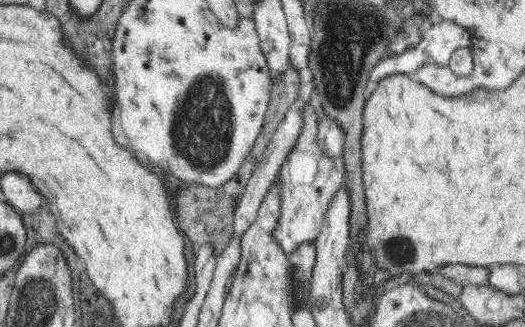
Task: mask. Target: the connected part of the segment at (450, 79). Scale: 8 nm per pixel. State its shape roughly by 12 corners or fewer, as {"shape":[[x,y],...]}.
{"shape":[[427,63],[412,77],[445,97],[470,93],[466,77]]}

